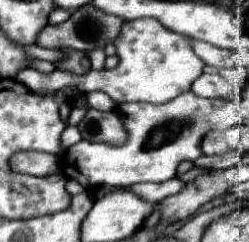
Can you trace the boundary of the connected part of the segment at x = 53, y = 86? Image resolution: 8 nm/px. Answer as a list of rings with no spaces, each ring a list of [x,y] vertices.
[[[153,18],[131,20],[121,26],[121,34],[115,42],[119,64],[113,70],[89,70],[83,76],[65,70],[53,70],[51,74],[41,74],[37,70],[23,70],[19,72],[17,80],[33,92],[39,90],[53,90],[57,92],[63,88],[76,88],[82,94],[101,91],[109,94],[117,104],[121,102],[149,102],[149,104],[163,104],[177,98],[181,92],[187,92],[195,78],[201,76],[205,62],[193,52],[191,40],[177,32],[165,30]]]

